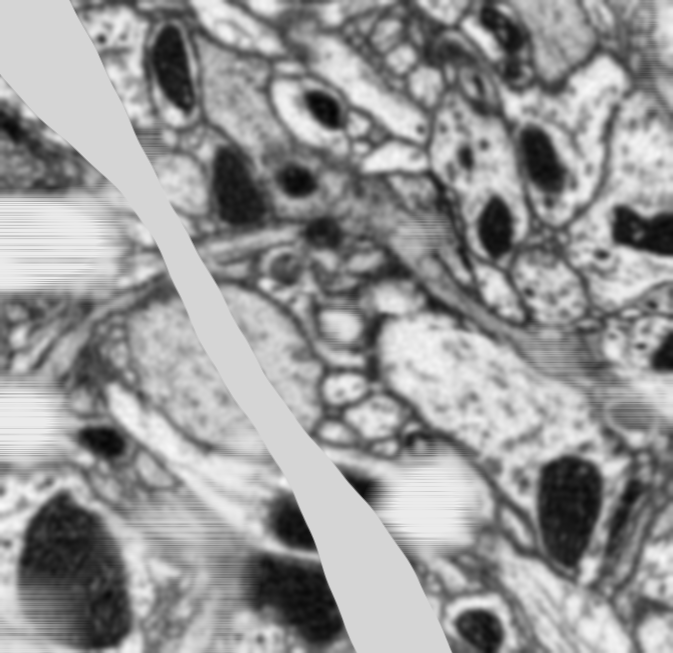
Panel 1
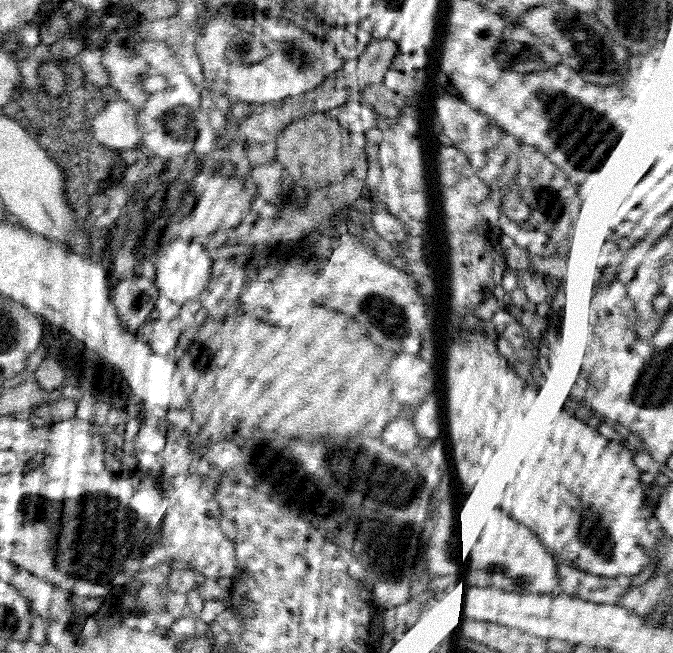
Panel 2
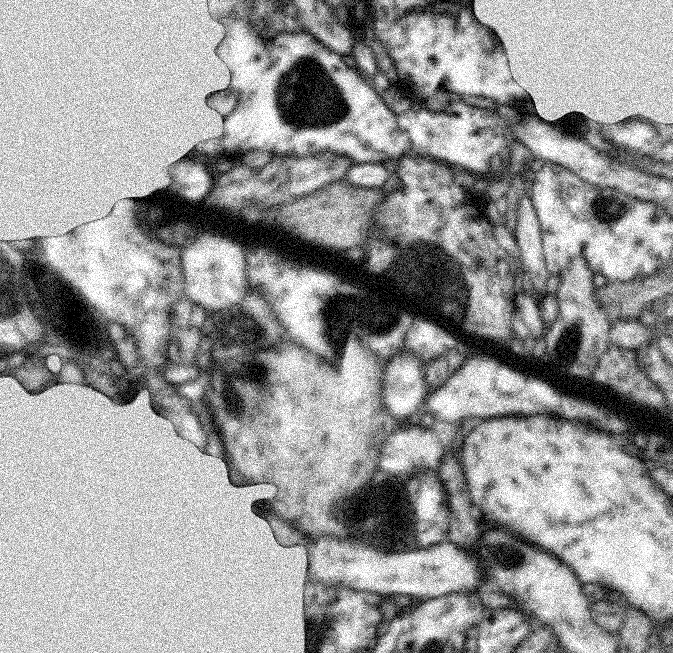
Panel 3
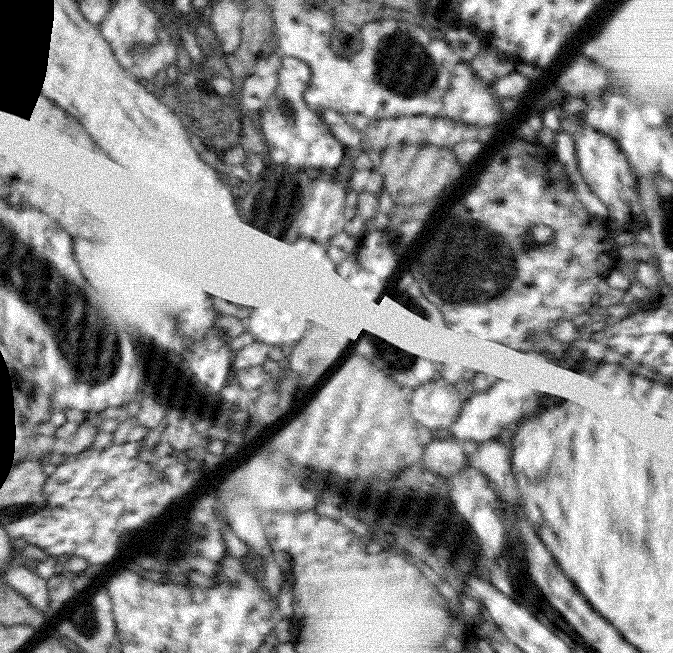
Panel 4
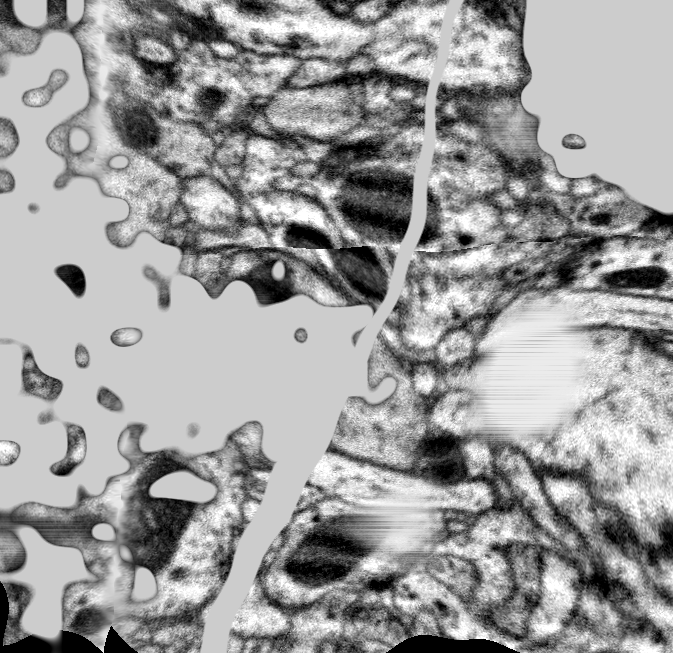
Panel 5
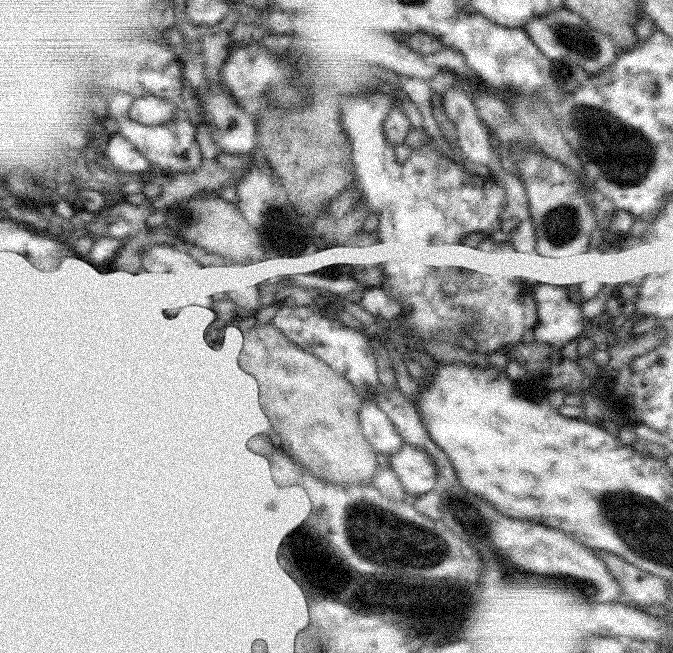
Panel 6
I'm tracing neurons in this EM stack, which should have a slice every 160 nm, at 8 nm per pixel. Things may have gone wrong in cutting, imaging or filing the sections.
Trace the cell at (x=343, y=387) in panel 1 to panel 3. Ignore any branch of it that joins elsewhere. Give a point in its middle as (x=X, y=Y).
(x=406, y=386)

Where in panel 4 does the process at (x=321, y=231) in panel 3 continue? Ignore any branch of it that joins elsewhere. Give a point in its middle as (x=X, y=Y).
(x=411, y=176)

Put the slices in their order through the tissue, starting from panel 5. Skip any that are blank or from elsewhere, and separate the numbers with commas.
5, 3, 4, 2, 6, 1

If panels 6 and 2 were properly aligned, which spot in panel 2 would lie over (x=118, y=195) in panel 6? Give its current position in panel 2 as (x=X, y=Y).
(x=107, y=171)

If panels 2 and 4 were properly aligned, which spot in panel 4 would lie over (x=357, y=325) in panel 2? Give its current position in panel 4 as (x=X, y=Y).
(x=372, y=348)

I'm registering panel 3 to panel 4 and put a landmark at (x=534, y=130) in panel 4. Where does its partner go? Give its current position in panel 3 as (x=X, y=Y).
(x=478, y=170)

